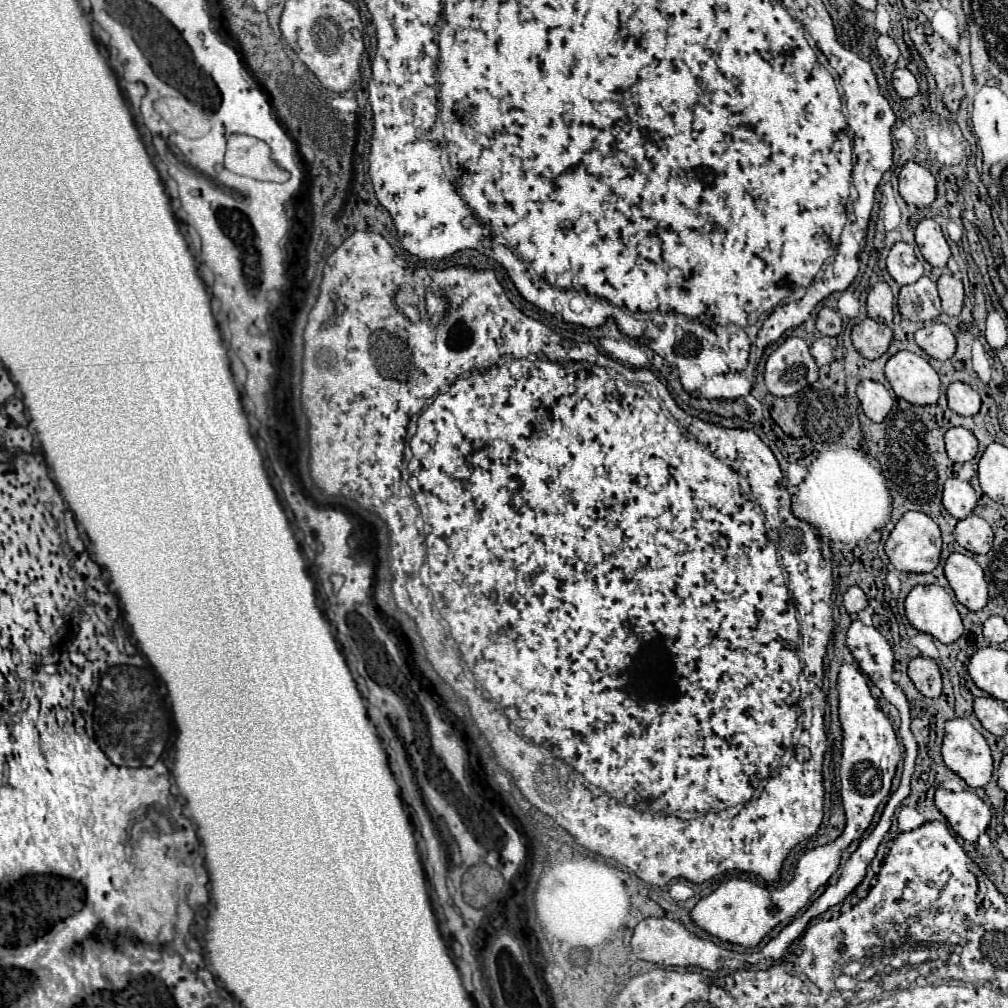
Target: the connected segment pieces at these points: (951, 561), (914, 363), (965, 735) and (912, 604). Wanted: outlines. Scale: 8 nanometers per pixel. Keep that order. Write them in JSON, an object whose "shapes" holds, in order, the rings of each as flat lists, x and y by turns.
{"shapes":[[[958,552,950,554,944,566,944,574,956,594,956,600,968,610,978,612,988,604,988,584,984,570,972,556]],[[898,352,886,362,886,380,898,398,916,404,932,406,940,398,940,380,936,370,914,352]],[[952,718,946,722,942,758,970,788,984,788,992,778,990,746,968,718]],[[938,584,916,586,906,598,906,618,908,622,942,644,956,642,962,632,962,620,950,594]]]}

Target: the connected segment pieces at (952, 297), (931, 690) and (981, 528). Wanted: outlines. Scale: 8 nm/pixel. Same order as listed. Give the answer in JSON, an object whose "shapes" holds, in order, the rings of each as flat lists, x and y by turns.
{"shapes":[[[942,274,938,280,938,292,942,298,942,310,948,316,958,316,964,306,964,286,952,274]],[[918,656,908,664,908,676,920,694,928,698,938,698,942,694,942,676,934,660]],[[970,514,968,518,964,518,956,524,954,536,956,536,956,542,972,554,990,552,992,540,994,540,990,524,976,514]]]}

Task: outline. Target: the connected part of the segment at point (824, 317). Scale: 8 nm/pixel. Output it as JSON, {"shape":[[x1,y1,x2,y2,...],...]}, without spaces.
{"shape":[[822,308,818,312,818,320,816,320,816,326,818,330,824,334,824,336,838,336,842,332,842,318,836,310,832,308]]}

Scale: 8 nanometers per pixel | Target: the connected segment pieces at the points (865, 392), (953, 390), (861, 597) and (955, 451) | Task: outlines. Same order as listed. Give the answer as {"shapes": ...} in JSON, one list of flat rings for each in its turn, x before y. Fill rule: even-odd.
{"shapes":[[[862,380,856,388,856,394,860,398,864,414,872,422,882,422,894,404,894,398,890,396,888,388,874,380]],[[952,382,948,386,948,406,960,416,976,416,982,406,980,394,964,382]],[[850,586,844,594,844,608,850,612,850,614,856,614,860,610,864,610,868,606,868,600,866,600,866,594,862,592,862,588,858,586]],[[950,428,944,438,946,438,946,452,948,452,950,460,960,462,960,464,974,460,976,452,978,452,978,442,970,430]]]}

